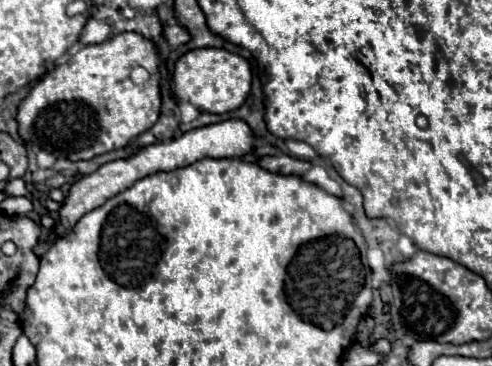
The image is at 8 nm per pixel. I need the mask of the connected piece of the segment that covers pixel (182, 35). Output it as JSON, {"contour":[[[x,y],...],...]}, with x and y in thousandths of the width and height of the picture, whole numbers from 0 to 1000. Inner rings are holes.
{"contour":[[[364,66],[331,71],[331,104],[335,104],[348,126],[364,126],[364,120],[384,115],[384,93],[380,93],[380,82],[368,77]]]}

